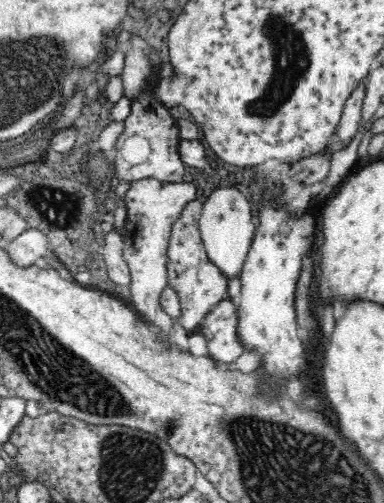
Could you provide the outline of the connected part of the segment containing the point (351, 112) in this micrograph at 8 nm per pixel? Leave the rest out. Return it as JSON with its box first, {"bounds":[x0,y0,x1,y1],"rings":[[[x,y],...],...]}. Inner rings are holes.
{"bounds":[335,80,365,147],"rings":[[[365,80],[360,81],[344,104],[344,109],[335,129],[338,147],[349,145],[352,138],[359,132],[362,119],[362,104],[365,96]]]}

